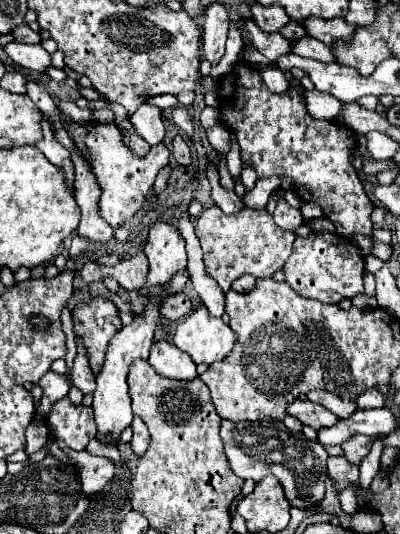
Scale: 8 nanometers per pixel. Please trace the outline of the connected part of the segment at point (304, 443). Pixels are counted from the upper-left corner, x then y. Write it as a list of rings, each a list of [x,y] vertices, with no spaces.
[[[221,421],[221,439],[231,469],[241,479],[253,479],[255,483],[267,475],[275,475],[291,505],[301,509],[313,509],[325,495],[327,475],[327,451],[321,443],[307,439],[301,431],[289,431],[283,423],[251,423],[251,421]]]

